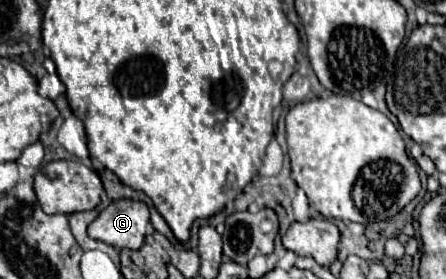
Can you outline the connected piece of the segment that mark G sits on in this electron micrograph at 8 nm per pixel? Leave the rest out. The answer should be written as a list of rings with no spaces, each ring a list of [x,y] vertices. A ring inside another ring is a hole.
[[[113,201],[89,225],[89,237],[103,241],[115,249],[139,249],[145,241],[149,225],[149,209],[143,201]]]

